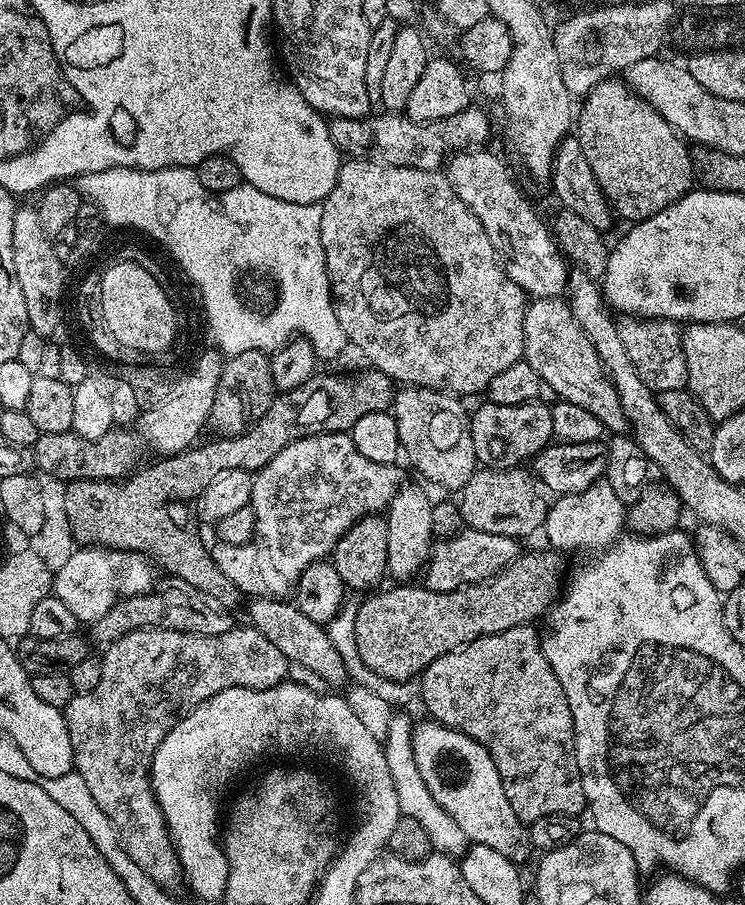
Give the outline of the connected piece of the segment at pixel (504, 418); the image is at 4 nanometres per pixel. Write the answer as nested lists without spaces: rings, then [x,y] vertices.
[[[484,402],[484,405],[470,416],[470,434],[474,438],[477,461],[486,468],[515,468],[531,461],[543,448],[553,443],[554,426],[550,423],[551,413],[551,407],[544,402],[518,406]]]

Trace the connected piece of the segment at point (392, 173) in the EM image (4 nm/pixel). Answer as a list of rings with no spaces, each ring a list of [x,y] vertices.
[[[345,159],[334,182],[334,190],[320,204],[322,210],[322,250],[332,284],[332,298],[338,314],[338,326],[346,334],[349,345],[357,348],[375,371],[386,374],[397,385],[413,388],[433,388],[439,392],[450,392],[461,398],[469,398],[475,392],[483,393],[510,366],[524,359],[524,310],[526,293],[508,277],[503,263],[496,255],[482,222],[470,210],[454,190],[451,180],[443,171],[399,168],[389,164],[373,164],[371,160]]]

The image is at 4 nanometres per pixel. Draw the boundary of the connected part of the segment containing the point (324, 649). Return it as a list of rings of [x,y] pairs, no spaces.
[[[258,596],[247,601],[247,623],[264,635],[278,650],[282,650],[284,657],[293,665],[301,664],[308,672],[313,672],[320,680],[328,684],[349,683],[350,677],[346,666],[342,662],[342,654],[334,650],[334,642],[330,642],[325,625],[310,622],[302,610],[298,610],[295,603],[285,602],[283,599],[271,600],[265,596]]]

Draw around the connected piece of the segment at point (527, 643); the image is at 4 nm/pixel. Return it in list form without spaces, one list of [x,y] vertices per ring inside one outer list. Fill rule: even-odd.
[[[531,623],[519,624],[510,626],[510,630],[478,638],[450,654],[442,654],[442,658],[434,658],[418,677],[418,696],[424,699],[427,715],[436,723],[458,730],[486,746],[490,758],[494,758],[494,766],[498,766],[502,790],[506,790],[514,814],[518,814],[525,825],[555,812],[579,817],[588,803],[578,770],[570,702],[546,658],[542,636],[540,640],[532,627]]]

